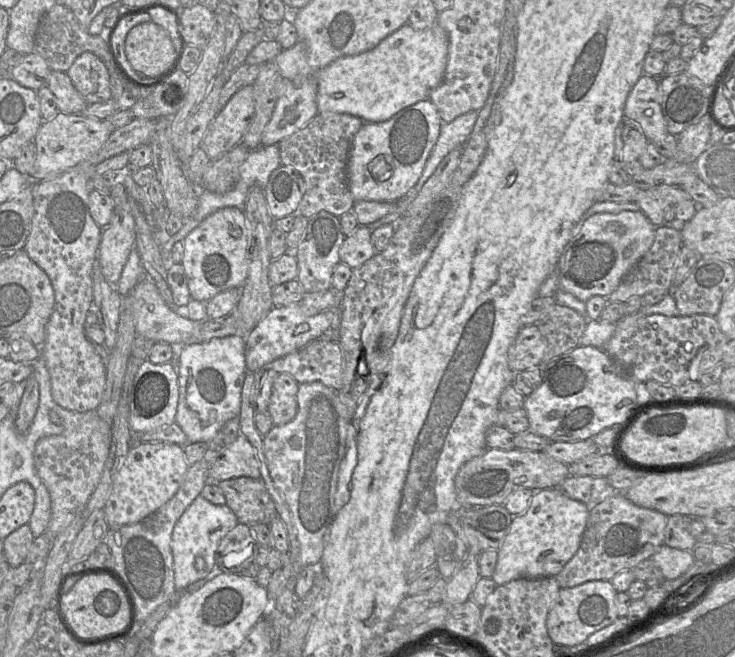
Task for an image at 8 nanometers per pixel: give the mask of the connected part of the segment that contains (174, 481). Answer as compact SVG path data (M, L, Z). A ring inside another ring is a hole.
M142 442L130 449L103 508L109 528L135 524L157 511L176 494L189 466L184 446L178 444Z

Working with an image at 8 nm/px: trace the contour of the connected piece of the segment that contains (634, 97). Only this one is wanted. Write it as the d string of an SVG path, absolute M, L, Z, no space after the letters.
M642 74L628 94L624 115L640 125L649 142L663 138L668 131L661 109L659 80Z

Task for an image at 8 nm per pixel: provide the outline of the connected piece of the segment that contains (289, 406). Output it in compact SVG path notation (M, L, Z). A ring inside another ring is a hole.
M279 373L273 383L268 412L274 426L292 421L298 410L299 383L288 373Z

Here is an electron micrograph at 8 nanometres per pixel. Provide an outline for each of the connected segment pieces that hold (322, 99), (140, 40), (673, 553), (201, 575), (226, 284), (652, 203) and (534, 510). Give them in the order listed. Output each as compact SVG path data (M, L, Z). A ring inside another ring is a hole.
M406 23L374 48L339 57L315 73L307 62L306 43L300 40L291 48L282 50L272 61L281 75L293 83L301 83L306 76L315 74L319 112L346 113L364 122L379 123L419 101L429 99L443 81L448 49L448 35L438 23L423 30L416 30Z
M150 21L130 30L125 53L135 71L155 78L170 66L177 52L167 31Z
M663 544L652 556L654 566L659 569L665 580L673 580L684 574L694 563L695 558L692 551L669 547Z
M202 495L195 498L174 525L171 550L173 557L174 584L177 591L186 591L195 583L210 578L217 572L216 550L220 541L238 524L237 517L225 505L214 505ZM202 556L206 563L204 570L195 568L195 559Z
M224 207L207 216L183 240L181 264L192 299L206 303L218 293L243 286L248 275L249 224L244 211Z
M661 185L640 190L635 203L654 226L661 226L668 207L690 199L690 195L679 186Z
M546 488L533 495L525 512L513 516L509 531L498 549L492 579L497 585L519 578L556 577L580 547L590 507L566 495L560 488Z

